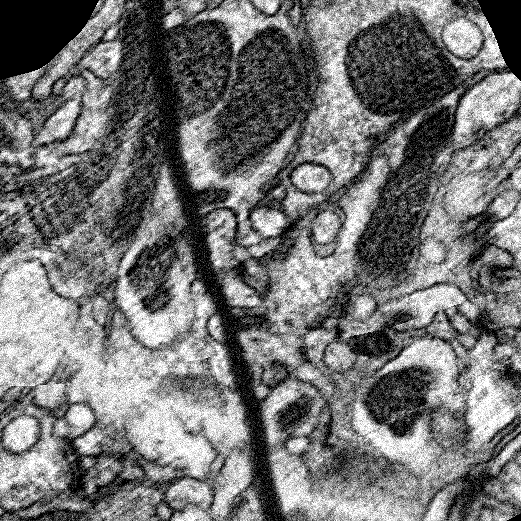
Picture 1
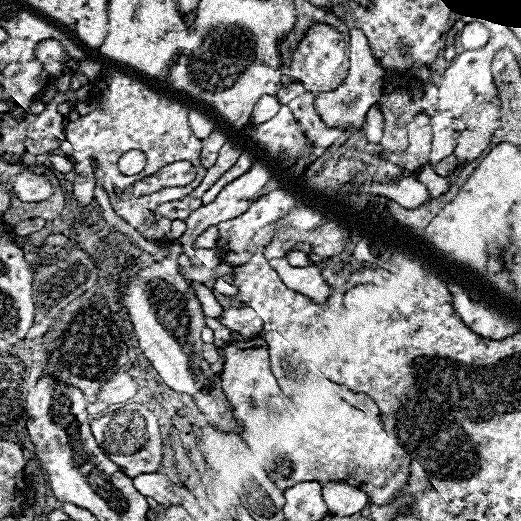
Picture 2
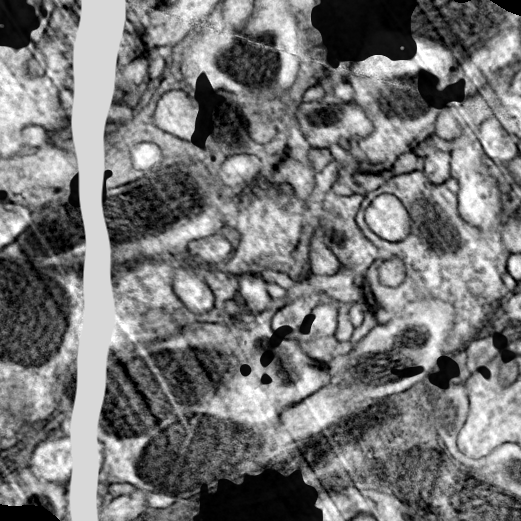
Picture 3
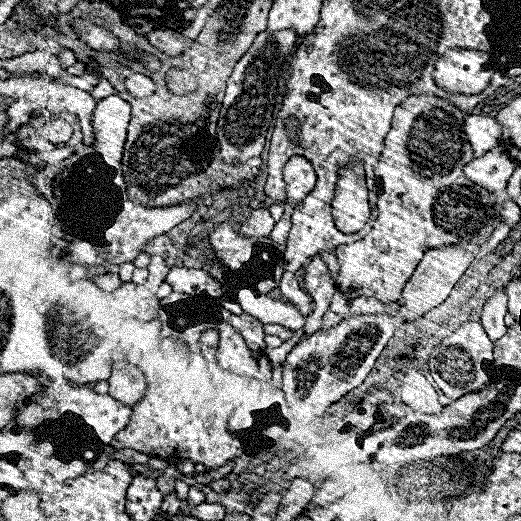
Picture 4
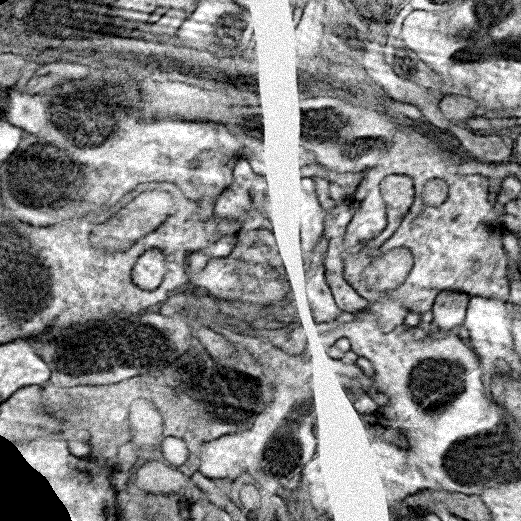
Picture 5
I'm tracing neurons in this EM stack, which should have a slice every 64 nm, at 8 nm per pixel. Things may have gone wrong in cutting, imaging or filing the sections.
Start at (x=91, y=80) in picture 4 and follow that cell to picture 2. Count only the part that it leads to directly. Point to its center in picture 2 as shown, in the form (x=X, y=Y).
(x=444, y=140)

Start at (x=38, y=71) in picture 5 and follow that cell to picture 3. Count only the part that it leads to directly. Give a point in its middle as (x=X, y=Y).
(x=154, y=501)

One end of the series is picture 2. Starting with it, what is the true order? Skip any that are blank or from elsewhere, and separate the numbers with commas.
2, 4, 5, 3, 1

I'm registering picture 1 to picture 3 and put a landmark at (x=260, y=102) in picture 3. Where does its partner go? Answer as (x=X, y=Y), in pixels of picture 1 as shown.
(x=359, y=374)

